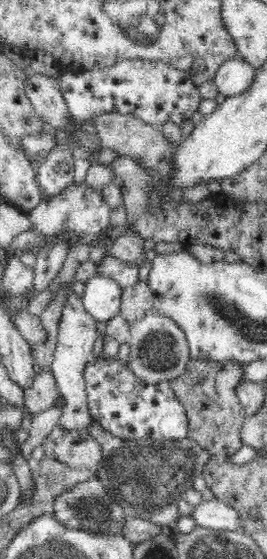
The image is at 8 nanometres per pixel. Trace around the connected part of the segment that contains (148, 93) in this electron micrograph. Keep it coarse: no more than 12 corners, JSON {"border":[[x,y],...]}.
{"border":[[144,56],[63,72],[81,127],[131,113],[156,127],[199,116],[188,72]]}

